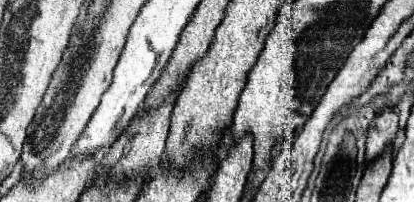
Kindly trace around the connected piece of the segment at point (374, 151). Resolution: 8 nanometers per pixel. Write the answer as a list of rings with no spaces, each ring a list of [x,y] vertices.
[[[384,107],[376,113],[368,127],[368,139],[366,139],[366,161],[376,159],[386,151],[390,143],[394,143],[398,131],[398,113],[394,107]]]

